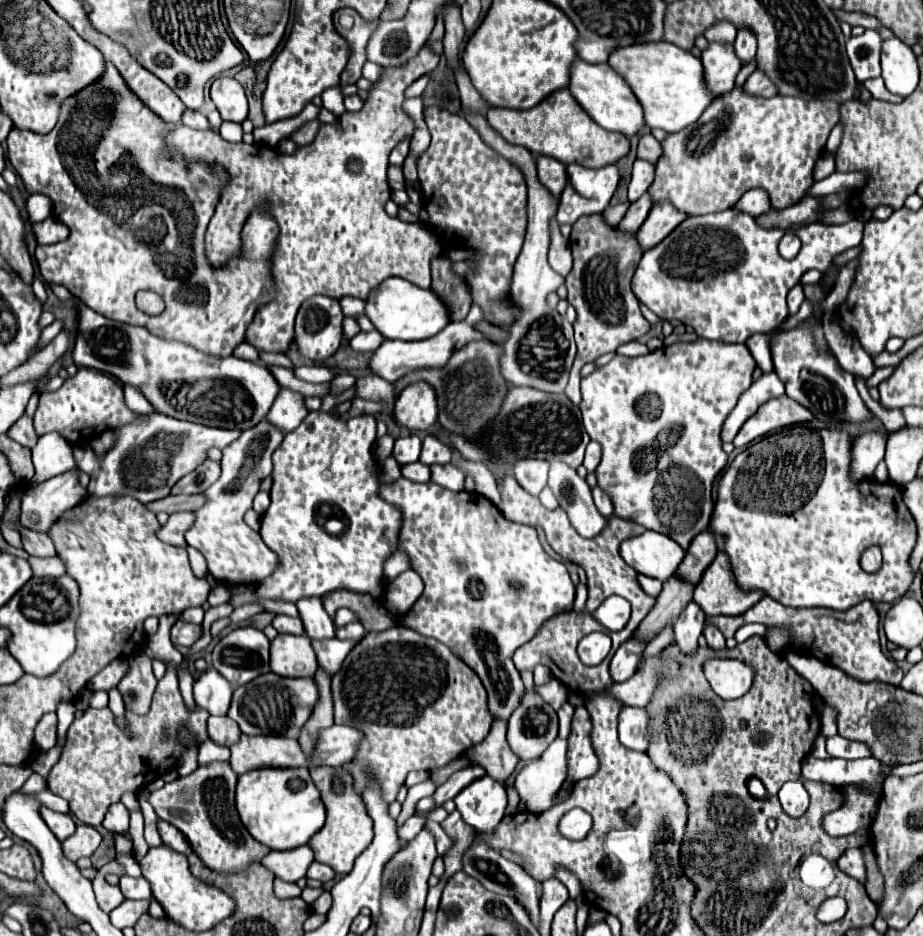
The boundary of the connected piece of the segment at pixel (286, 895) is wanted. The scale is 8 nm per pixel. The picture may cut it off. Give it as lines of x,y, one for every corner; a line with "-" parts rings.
276,879
274,881
274,895
280,899
290,899
290,897
300,895
300,887
296,883
286,883
286,881

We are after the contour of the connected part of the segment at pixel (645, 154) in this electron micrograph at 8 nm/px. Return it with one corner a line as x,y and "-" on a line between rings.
650,133
642,135
638,143
638,159
646,159
654,163
658,157
660,157
660,143

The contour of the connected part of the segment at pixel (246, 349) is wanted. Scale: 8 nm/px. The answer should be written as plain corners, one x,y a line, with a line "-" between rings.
240,343
240,345
234,349
234,357
246,359
246,361
258,361
258,359
260,359
260,357
258,357
258,351
256,351
252,345
248,345
248,343

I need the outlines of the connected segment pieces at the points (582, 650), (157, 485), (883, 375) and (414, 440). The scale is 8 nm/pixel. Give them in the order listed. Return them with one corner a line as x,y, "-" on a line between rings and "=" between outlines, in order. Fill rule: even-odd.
590,633
578,645
580,661
586,665
598,665
610,651
610,637
604,633
=
152,413
146,419
134,421
114,431
118,435
114,447
98,461
93,461
88,447
76,446
73,449
78,468
90,475
88,493
100,497
132,495
134,499
144,503
168,497
176,481
194,471
206,459
206,451
210,447
224,449
240,437
240,431
196,425
190,421
164,417
160,413
=
888,366
877,369
874,374
866,380
867,388
877,387
883,380
890,377
895,367
=
416,433
398,437
392,449
392,457
398,461
398,465
408,465
408,463
416,463
418,455
420,455
420,445
422,439

